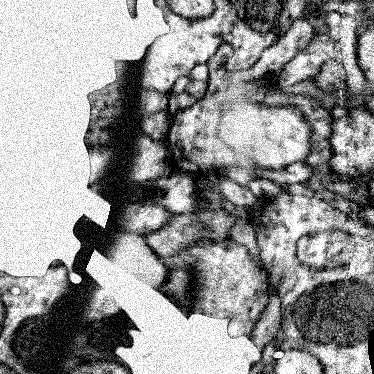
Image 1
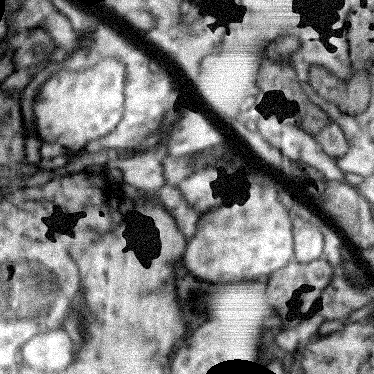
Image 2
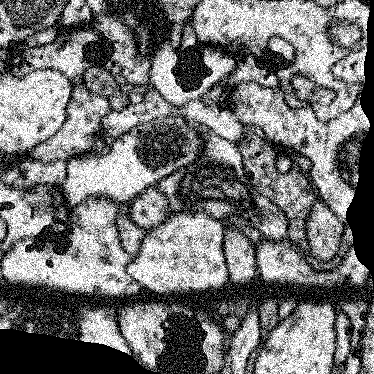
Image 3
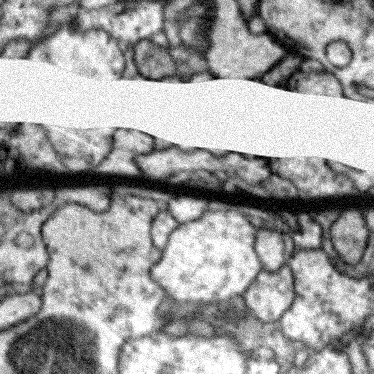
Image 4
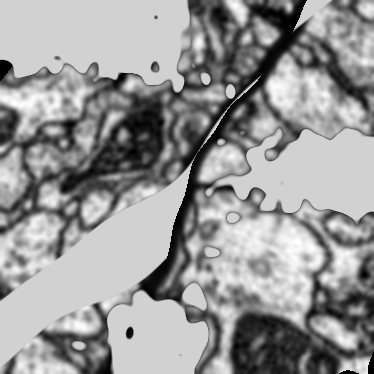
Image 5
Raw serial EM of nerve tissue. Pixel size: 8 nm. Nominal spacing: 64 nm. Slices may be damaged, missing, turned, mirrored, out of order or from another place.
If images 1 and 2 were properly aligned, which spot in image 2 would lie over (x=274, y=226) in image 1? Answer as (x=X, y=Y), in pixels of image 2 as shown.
(x=94, y=201)

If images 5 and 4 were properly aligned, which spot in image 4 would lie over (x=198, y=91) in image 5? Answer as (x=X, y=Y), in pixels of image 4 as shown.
(x=190, y=162)

